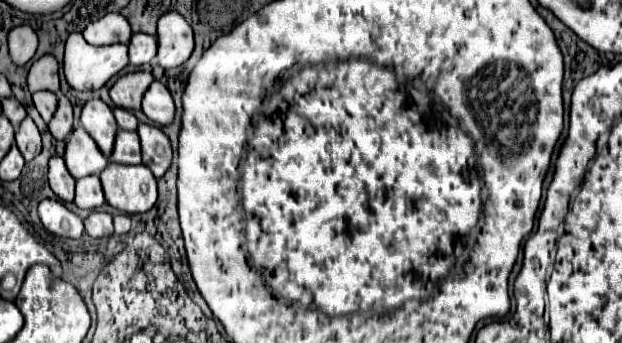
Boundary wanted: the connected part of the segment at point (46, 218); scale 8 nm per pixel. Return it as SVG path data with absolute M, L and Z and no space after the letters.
M43 199L39 203L39 219L47 231L59 237L79 239L83 235L83 219L71 213L59 199Z

